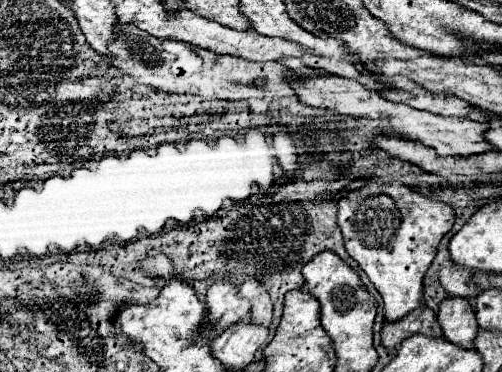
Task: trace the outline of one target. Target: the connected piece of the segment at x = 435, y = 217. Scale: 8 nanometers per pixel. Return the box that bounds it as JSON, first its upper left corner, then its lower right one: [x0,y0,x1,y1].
[339,183,455,321]

